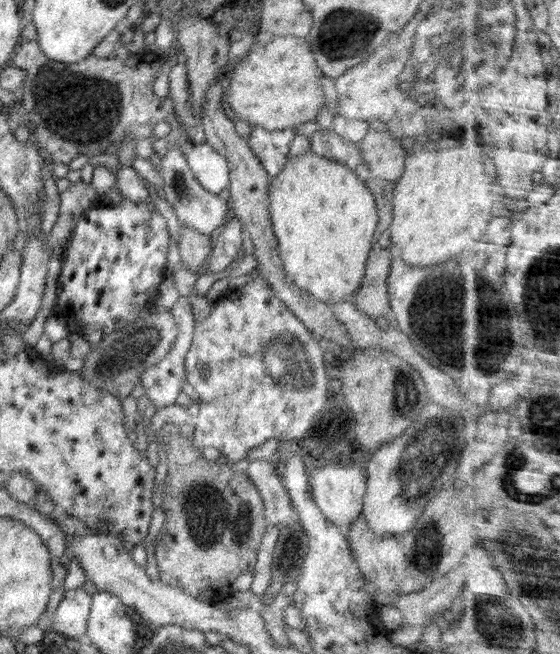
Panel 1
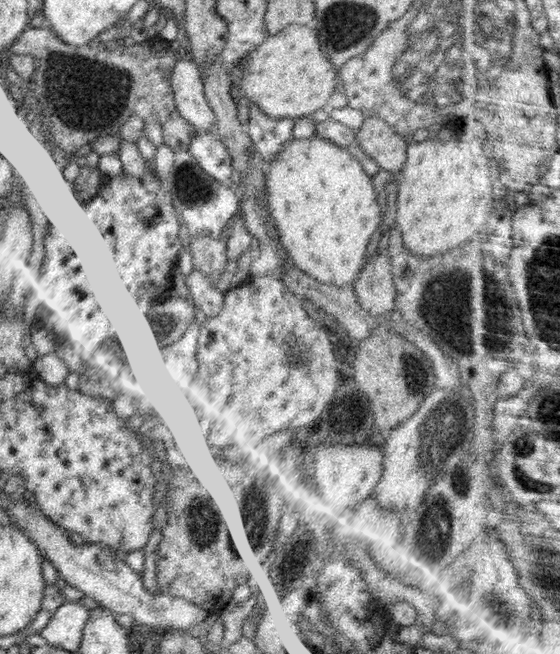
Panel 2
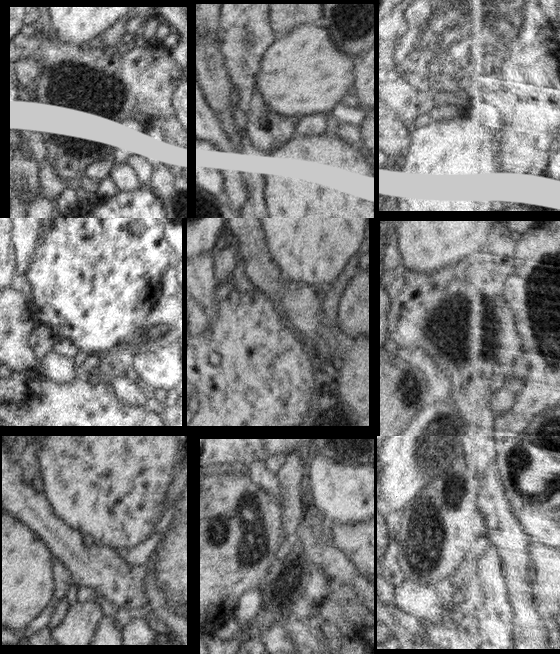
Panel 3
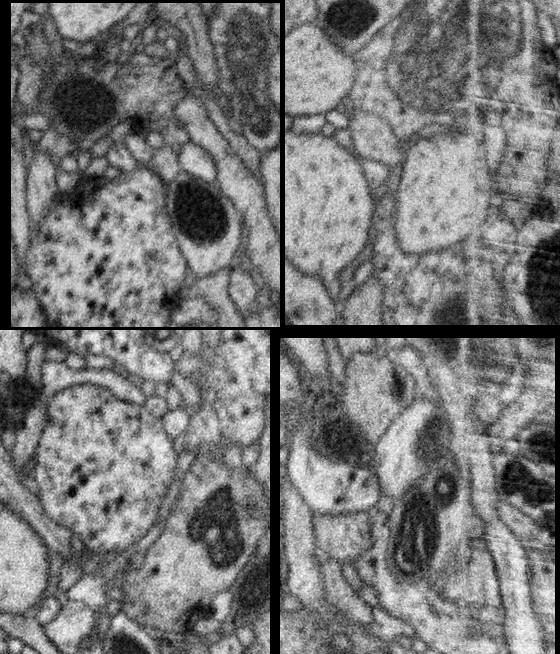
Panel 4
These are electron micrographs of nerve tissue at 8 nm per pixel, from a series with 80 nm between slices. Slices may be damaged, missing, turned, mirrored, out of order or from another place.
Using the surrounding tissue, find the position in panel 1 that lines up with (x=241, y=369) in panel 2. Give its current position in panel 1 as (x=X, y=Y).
(x=231, y=380)

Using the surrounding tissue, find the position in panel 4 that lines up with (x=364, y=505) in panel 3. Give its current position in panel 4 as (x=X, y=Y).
(x=347, y=503)

